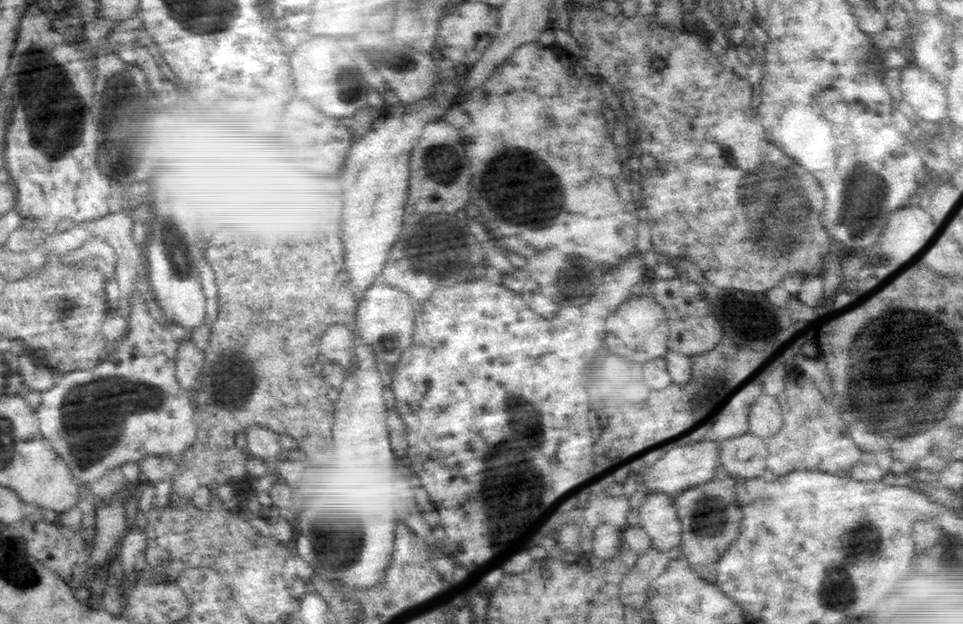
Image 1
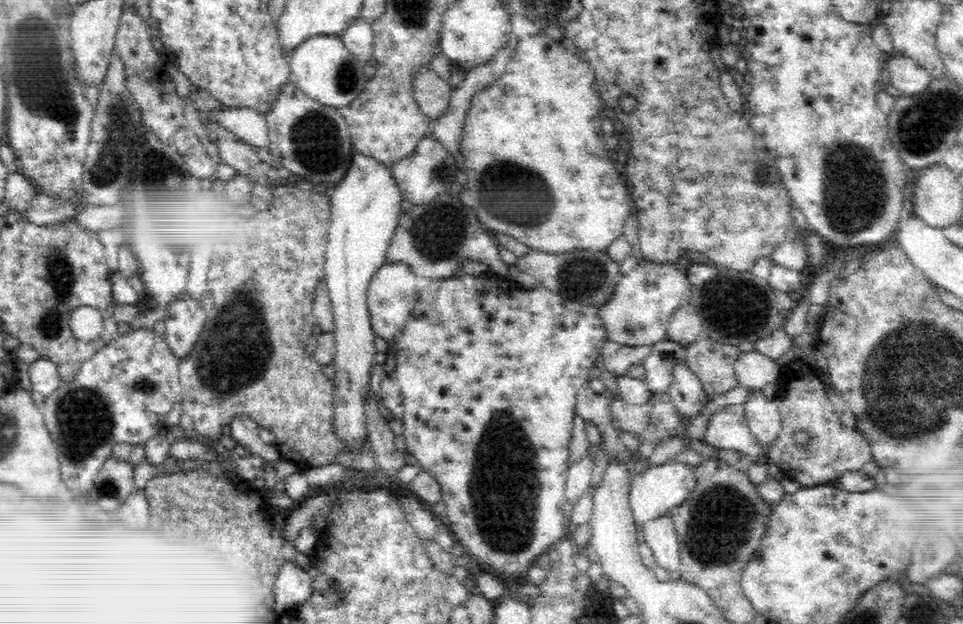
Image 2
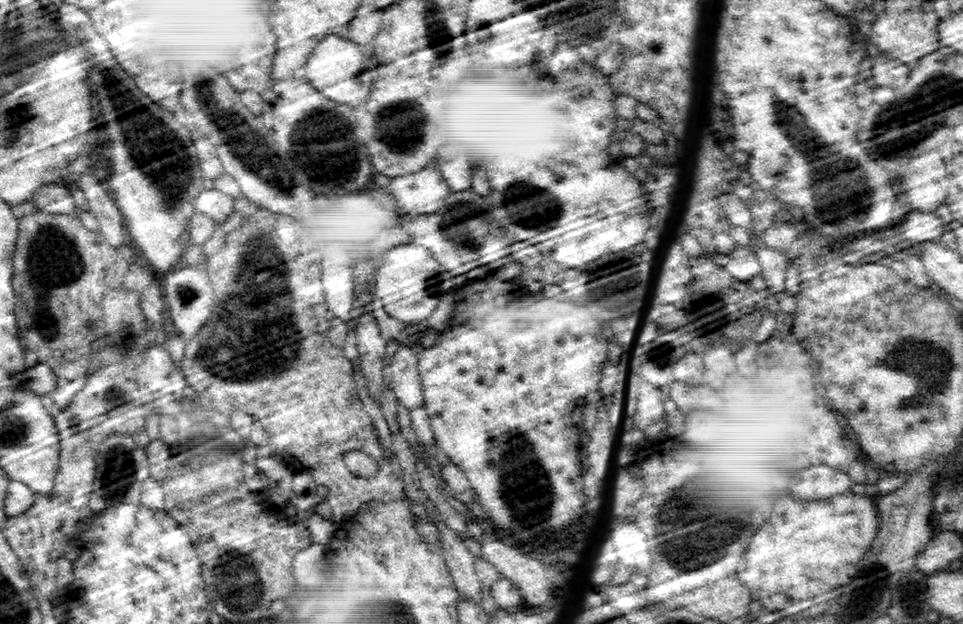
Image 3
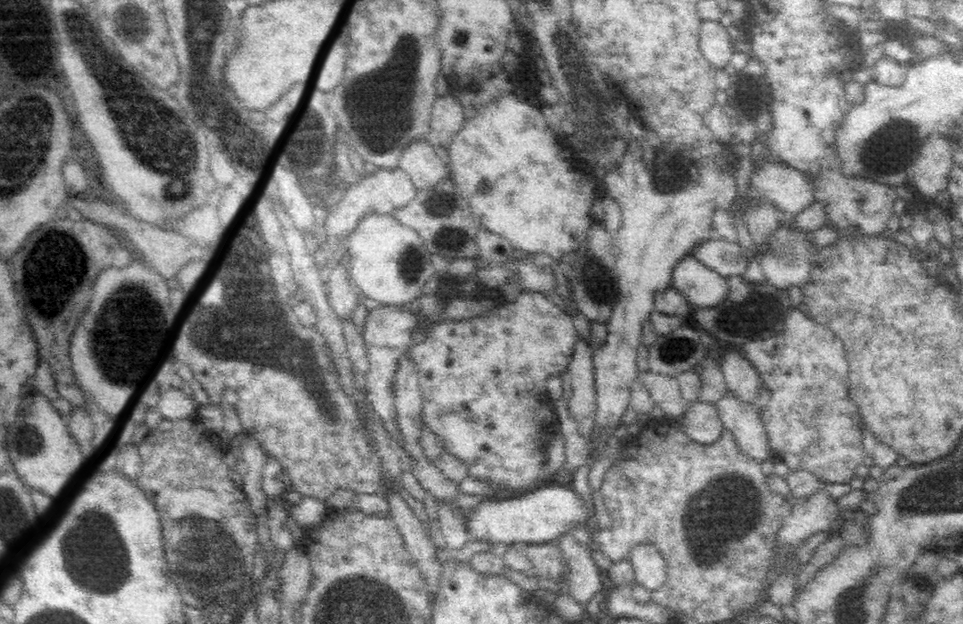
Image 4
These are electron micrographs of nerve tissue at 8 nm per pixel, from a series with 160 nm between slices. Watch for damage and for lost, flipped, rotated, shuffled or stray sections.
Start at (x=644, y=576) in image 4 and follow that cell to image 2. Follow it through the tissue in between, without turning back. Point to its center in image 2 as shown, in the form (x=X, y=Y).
(x=660, y=532)

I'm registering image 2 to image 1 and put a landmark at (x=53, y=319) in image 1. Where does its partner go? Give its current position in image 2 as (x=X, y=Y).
(x=50, y=316)

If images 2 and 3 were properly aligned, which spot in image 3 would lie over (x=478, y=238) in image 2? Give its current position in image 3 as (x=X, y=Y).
(x=494, y=242)

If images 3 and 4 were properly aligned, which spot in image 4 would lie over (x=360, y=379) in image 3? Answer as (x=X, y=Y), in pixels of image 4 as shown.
(x=335, y=367)

